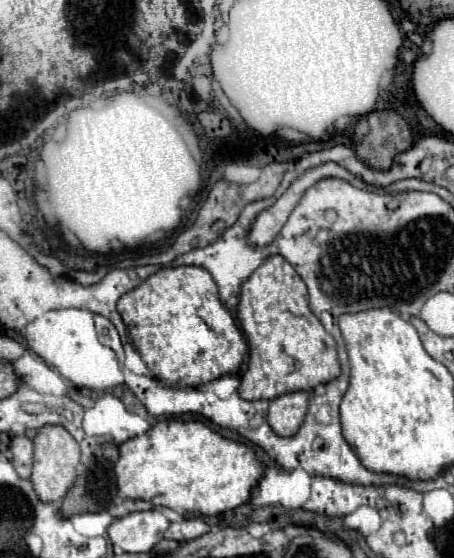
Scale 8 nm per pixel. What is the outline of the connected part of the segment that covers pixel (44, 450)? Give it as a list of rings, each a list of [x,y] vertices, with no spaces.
[[[45,425],[37,431],[35,435],[35,463],[33,463],[33,475],[31,483],[39,495],[41,501],[45,503],[57,503],[67,489],[75,483],[75,467],[79,465],[81,449],[73,435],[63,427],[63,425]]]

